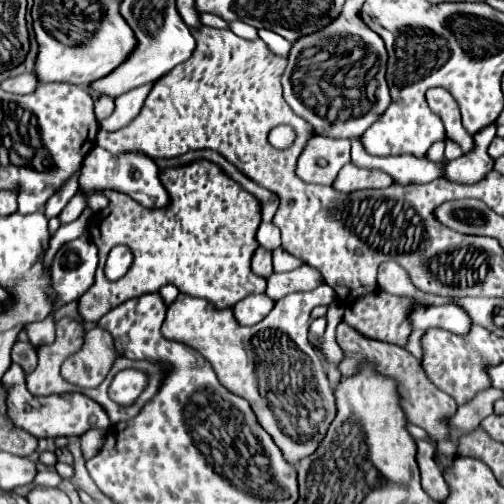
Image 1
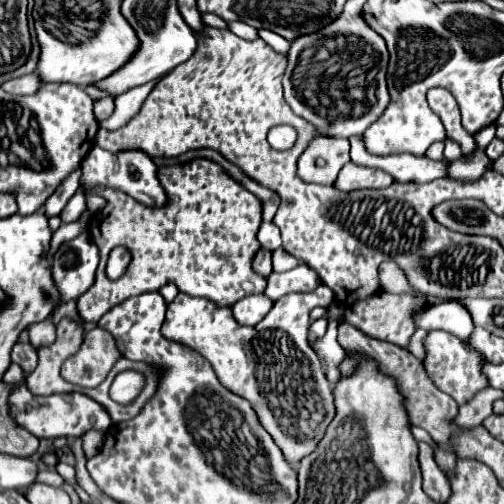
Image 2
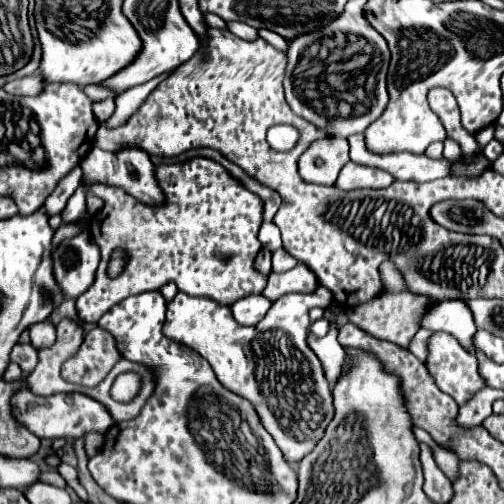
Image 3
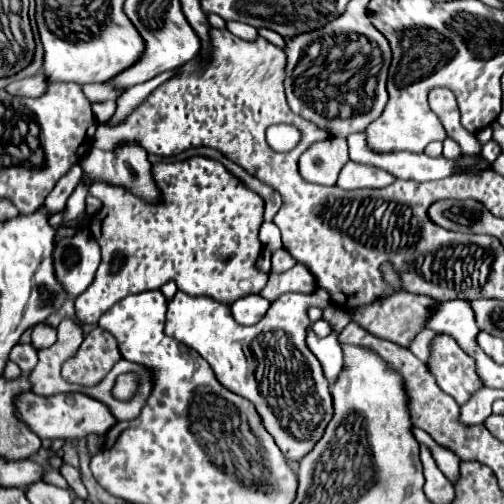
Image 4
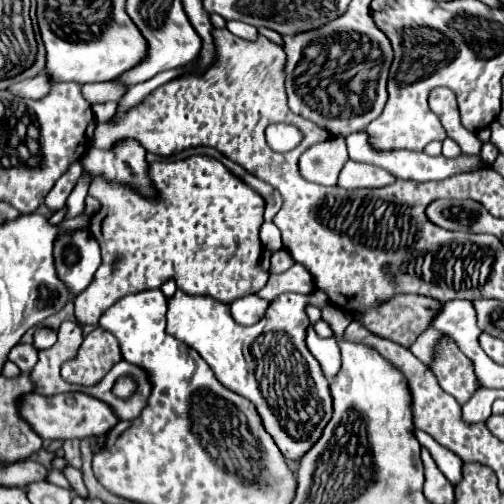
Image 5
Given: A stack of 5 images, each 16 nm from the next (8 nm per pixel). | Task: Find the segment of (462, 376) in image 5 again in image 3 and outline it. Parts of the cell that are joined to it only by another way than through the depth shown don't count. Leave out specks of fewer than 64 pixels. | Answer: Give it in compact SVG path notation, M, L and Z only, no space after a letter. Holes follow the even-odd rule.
M432 332L432 336L428 338L428 358L424 364L428 368L428 374L432 374L436 386L442 392L450 394L460 406L466 404L478 390L482 390L486 386L484 378L480 376L480 370L478 370L476 352L464 350L464 346L448 332Z

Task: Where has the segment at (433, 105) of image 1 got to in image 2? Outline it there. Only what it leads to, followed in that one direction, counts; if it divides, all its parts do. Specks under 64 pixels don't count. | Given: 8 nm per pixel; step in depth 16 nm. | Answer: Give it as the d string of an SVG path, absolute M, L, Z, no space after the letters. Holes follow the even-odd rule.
M432 88L432 90L428 90L426 96L428 96L428 104L430 104L432 112L440 116L448 138L458 142L464 154L472 152L474 138L460 124L460 110L458 110L454 96L446 88Z

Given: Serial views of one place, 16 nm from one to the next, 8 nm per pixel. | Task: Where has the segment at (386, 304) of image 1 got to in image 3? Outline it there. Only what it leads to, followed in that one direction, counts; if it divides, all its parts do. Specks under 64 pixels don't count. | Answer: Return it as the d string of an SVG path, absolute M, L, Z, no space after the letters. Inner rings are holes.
M380 294L376 298L372 298L370 302L358 304L356 308L348 308L346 316L348 322L356 324L360 330L364 330L366 334L380 338L380 340L388 340L394 342L402 348L408 346L410 338L414 336L414 332L418 330L418 318L426 312L426 308L430 306L426 296L412 296L412 294Z

